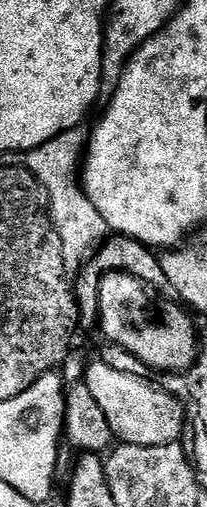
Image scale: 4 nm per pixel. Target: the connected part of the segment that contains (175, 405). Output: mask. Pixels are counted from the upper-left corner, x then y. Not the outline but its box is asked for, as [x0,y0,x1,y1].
[85,362,185,446]

